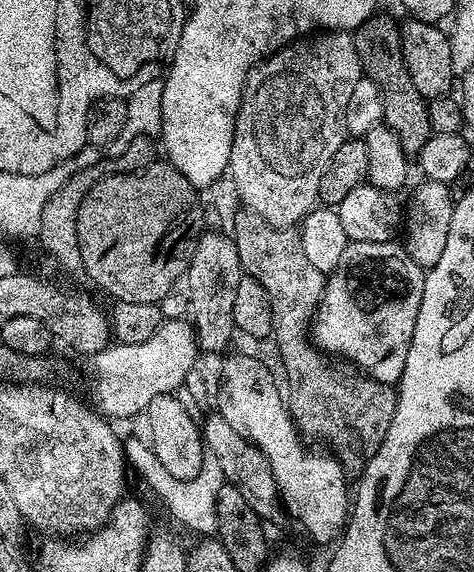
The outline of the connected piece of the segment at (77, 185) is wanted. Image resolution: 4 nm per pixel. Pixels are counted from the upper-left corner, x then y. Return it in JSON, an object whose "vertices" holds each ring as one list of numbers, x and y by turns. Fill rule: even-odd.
{"vertices":[[137,137,114,161,102,160,96,165,81,169,78,173,73,173,51,199,47,199,47,207,43,207,43,219,39,230,39,242,66,269,69,273,80,274,83,270,83,259,79,251,79,235,77,234,77,212,79,203,83,203,83,195,95,187,103,178,110,173,133,173,136,169,146,169,152,165,159,157,159,145,156,140,149,137],[154,141,154,142,153,142],[105,161,105,162,104,162]]}

